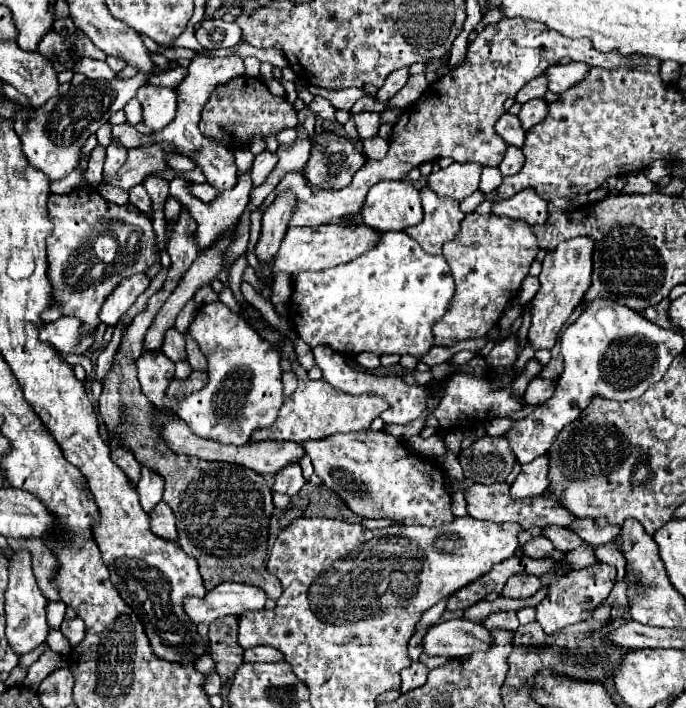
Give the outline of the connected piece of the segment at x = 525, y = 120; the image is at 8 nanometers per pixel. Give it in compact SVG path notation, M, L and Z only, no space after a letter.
M544 97L538 99L530 99L528 103L522 105L522 111L518 113L522 127L526 131L530 131L534 125L538 125L540 121L544 121L544 117L548 115L548 101Z

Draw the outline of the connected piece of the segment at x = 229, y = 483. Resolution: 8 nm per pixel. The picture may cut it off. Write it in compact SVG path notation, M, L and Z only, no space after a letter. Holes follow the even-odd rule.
M114 357L114 369L104 377L104 389L100 395L100 415L108 429L108 439L118 441L124 449L132 451L136 461L154 473L160 473L166 481L164 503L176 515L178 543L196 559L206 589L214 589L224 581L252 583L266 589L266 551L268 531L274 513L272 493L266 479L240 465L210 463L200 459L186 459L170 449L154 433L152 403L144 397L136 379L136 365L128 357ZM126 429L130 429L126 433Z

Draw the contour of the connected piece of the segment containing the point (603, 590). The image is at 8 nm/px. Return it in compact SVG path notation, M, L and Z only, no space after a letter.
M594 563L590 567L570 571L568 575L554 579L548 587L546 599L536 607L536 621L542 625L546 633L556 633L566 625L586 619L588 613L608 597L614 581L616 581L616 569L606 563Z

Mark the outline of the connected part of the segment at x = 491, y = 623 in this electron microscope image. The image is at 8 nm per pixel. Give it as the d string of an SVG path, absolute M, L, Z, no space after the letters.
M506 611L506 613L494 613L490 615L486 621L484 621L484 627L486 629L494 629L494 627L500 627L500 629L518 629L518 617L516 617L516 611Z

